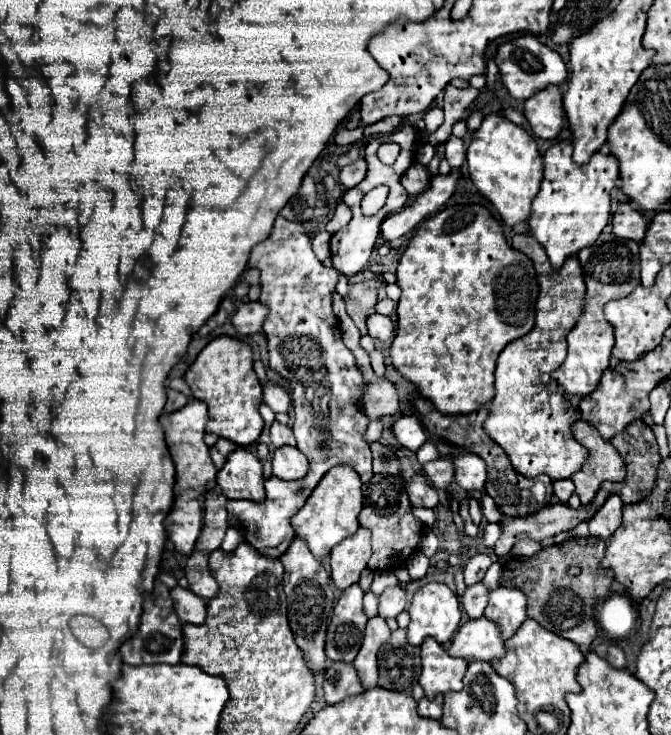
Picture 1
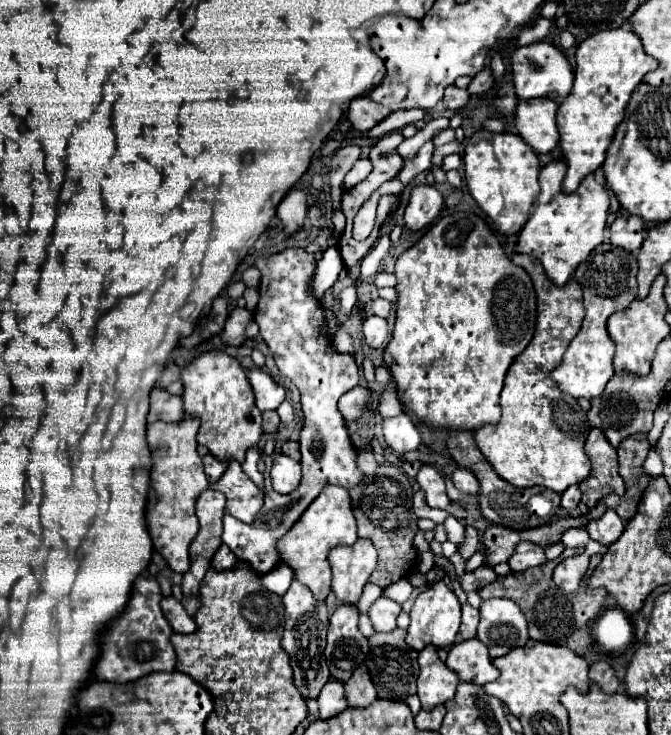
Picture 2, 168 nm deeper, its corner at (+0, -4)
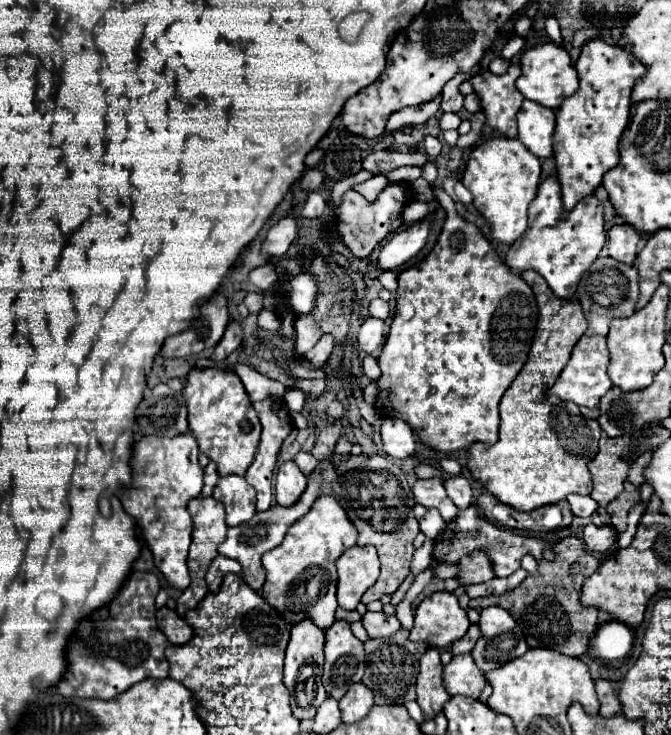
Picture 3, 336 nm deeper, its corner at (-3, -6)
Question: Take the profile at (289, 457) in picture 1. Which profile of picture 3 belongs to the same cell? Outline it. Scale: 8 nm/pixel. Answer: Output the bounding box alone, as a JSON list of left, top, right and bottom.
[275,461,307,507]

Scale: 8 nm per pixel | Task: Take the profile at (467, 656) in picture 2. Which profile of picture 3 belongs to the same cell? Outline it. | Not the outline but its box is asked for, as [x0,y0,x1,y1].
[443,655,487,699]

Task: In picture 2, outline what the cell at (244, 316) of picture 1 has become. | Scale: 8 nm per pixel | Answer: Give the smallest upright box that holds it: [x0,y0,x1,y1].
[222,309,252,345]

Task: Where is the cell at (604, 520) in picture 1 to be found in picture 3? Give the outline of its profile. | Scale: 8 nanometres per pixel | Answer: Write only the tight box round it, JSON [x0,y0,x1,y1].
[583,525,615,553]

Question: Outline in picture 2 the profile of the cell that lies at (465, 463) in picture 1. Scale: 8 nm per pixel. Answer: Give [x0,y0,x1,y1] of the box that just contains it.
[452,467,480,495]

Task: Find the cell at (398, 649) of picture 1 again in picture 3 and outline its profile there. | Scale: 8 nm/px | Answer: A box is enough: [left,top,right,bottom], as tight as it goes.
[363,629,427,705]

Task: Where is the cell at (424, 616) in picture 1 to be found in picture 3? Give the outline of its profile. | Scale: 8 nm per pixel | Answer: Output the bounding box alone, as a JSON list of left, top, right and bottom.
[409,591,469,649]

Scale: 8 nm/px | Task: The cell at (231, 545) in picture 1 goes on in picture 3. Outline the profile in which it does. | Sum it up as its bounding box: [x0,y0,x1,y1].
[205,555,241,593]

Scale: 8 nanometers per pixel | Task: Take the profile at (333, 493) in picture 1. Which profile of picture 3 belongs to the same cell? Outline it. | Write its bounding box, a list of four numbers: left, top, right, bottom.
[261,495,357,629]

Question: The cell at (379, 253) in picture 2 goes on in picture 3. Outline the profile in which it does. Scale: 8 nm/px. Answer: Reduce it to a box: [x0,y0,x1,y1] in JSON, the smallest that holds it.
[423,135,443,161]

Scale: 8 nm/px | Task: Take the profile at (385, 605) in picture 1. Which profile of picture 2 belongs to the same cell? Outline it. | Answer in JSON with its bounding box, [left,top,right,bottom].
[368,597,402,631]

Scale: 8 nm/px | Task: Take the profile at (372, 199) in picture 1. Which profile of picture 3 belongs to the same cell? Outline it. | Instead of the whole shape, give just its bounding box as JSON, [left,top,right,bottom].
[353,175,389,201]

